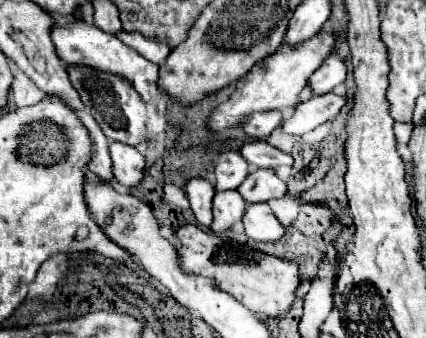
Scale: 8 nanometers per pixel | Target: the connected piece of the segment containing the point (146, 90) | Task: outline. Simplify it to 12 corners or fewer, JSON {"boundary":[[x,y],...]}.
{"boundary":[[83,20],[57,24],[67,66],[125,78],[145,104],[161,100],[159,66]]}

